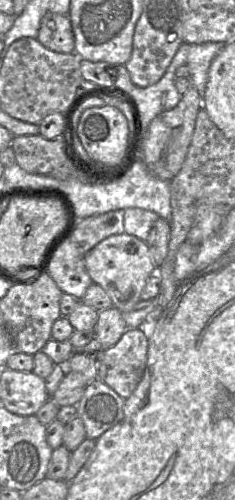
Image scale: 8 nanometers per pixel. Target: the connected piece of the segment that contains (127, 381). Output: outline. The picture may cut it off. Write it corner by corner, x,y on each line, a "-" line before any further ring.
148,327
127,328
120,340
102,354
97,379
126,400
144,374
148,345

